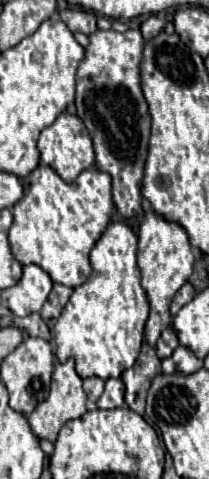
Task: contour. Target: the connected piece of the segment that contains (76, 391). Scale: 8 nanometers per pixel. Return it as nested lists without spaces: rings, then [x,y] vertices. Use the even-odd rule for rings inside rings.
[[[68,359],[66,363],[56,361],[56,369],[54,369],[54,375],[52,375],[52,389],[50,389],[48,399],[44,403],[38,403],[36,411],[32,411],[28,415],[28,423],[30,423],[32,433],[38,439],[48,439],[48,441],[54,443],[62,425],[70,419],[82,417],[84,413],[86,413],[86,393],[82,389],[82,379],[74,371],[74,359]]]

